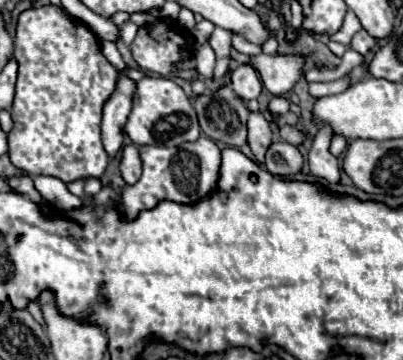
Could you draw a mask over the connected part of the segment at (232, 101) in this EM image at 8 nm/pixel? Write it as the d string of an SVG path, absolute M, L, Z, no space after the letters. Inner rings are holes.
M223 83L215 93L209 89L193 99L193 107L199 117L201 131L229 147L241 147L247 143L247 105L235 95L235 91Z

